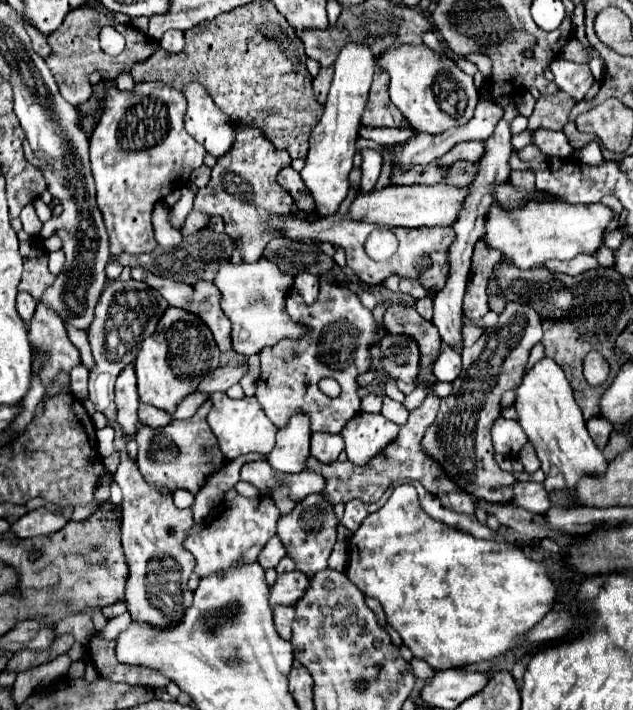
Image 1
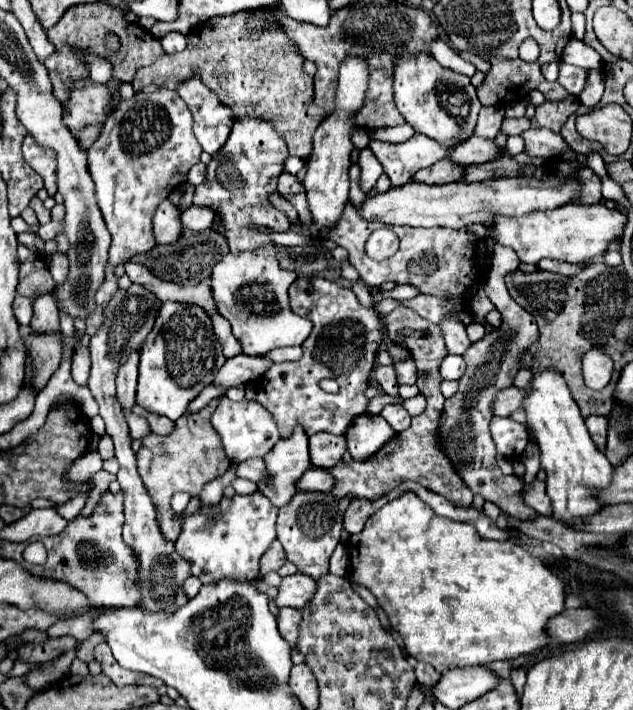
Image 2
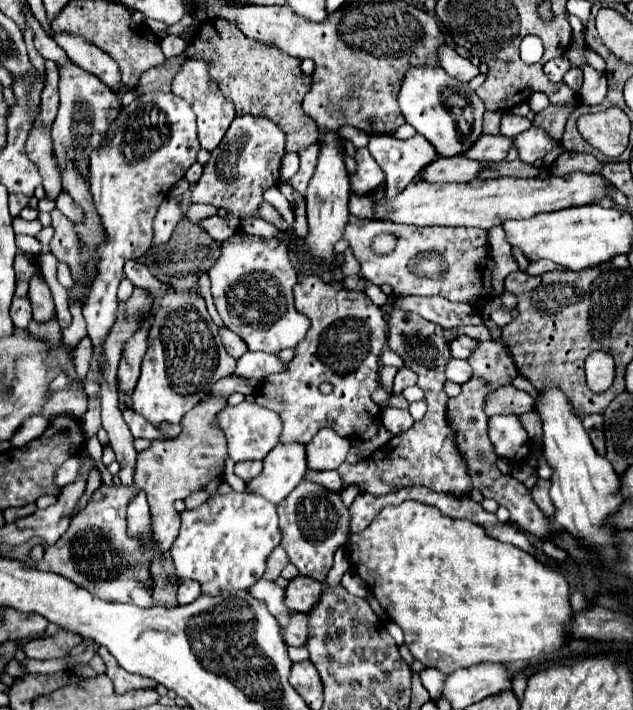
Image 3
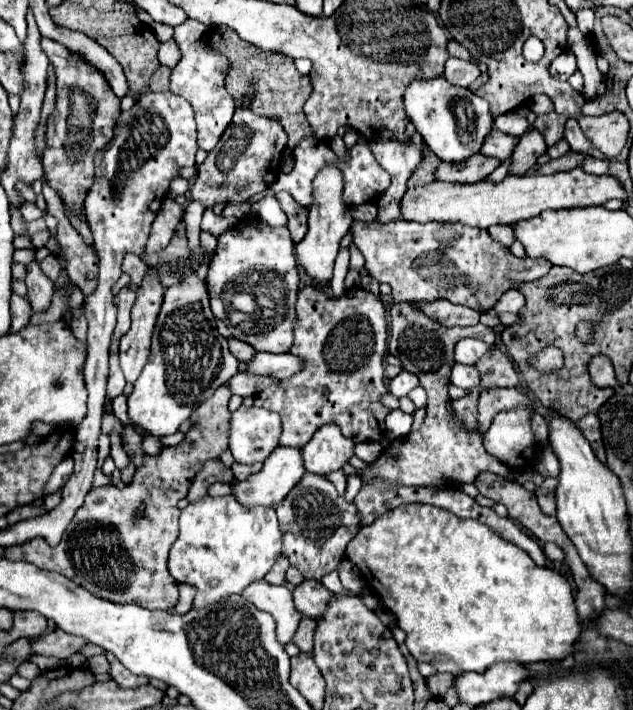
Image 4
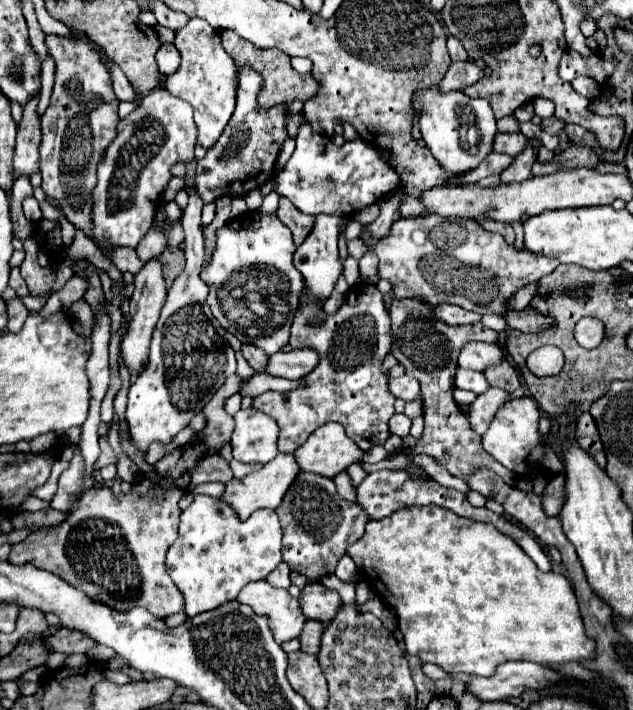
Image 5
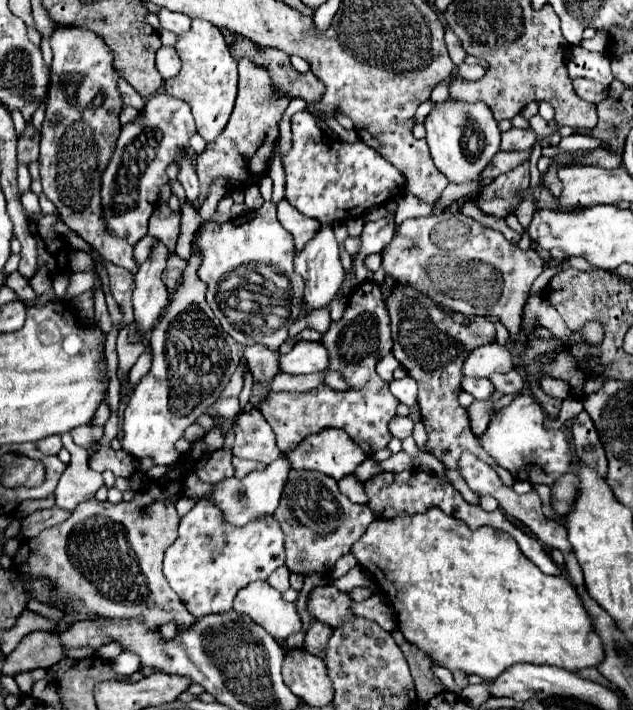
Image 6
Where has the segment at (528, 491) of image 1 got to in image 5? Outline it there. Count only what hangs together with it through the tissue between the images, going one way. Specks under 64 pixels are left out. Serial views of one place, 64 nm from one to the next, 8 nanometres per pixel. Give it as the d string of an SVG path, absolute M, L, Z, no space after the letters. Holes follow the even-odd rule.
M556 474L556 478L552 478L542 494L542 508L548 516L558 516L560 510L562 510L562 504L564 504L564 478L566 474Z

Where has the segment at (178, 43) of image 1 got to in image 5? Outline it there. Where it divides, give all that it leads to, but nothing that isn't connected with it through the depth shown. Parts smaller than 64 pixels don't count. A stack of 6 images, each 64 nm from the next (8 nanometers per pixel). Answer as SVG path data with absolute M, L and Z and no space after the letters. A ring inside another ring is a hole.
M162 44L158 54L156 54L158 70L162 76L170 76L180 68L180 52L176 50L174 44Z

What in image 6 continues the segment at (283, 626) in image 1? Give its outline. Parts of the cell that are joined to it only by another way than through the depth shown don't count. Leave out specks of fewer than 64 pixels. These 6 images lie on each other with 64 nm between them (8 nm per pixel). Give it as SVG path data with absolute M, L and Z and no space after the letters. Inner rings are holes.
M314 620L312 626L310 626L310 630L306 632L304 648L308 652L312 652L314 656L318 656L318 658L326 658L326 640L330 638L330 632L332 632L330 626Z

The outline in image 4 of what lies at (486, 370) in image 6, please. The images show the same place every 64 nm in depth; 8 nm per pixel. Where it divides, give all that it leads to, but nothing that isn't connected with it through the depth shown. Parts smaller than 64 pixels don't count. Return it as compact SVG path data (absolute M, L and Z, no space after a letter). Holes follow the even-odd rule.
M460 340L456 344L456 362L474 366L482 356L490 354L494 346L482 342L482 340Z

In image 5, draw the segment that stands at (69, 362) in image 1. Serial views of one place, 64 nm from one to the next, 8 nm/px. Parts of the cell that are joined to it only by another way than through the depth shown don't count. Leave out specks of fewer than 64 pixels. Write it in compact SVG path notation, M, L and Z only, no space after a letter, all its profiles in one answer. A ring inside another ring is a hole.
M24 240L24 252L26 252L26 258L20 264L20 272L22 272L22 278L26 280L26 284L30 288L30 294L38 296L38 294L48 292L50 286L54 284L54 272L50 272L48 268L42 268L38 264L36 242L34 240Z

